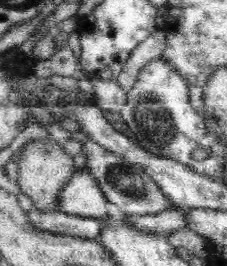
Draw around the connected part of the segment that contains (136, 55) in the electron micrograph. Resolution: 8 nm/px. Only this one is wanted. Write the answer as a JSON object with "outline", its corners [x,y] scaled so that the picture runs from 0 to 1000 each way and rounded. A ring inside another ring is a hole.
{"outline":[[[692,105],[678,128],[652,132],[652,139],[564,207],[542,263],[520,278],[520,320],[529,320],[546,342],[573,342],[608,297],[621,256],[656,229],[705,218],[727,177],[727,117],[714,105]]]}

